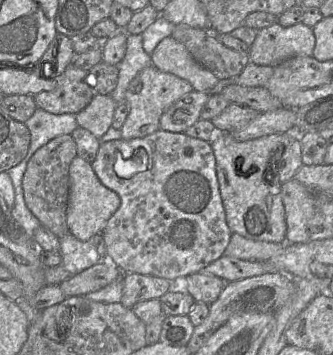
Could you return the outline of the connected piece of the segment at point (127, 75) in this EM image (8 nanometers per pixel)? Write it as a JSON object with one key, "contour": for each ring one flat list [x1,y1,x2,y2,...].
{"contour":[[142,34,127,36,126,53,118,64,118,83,110,94,117,104,124,102,126,91,134,77,152,65,151,55,145,52,142,41]]}

